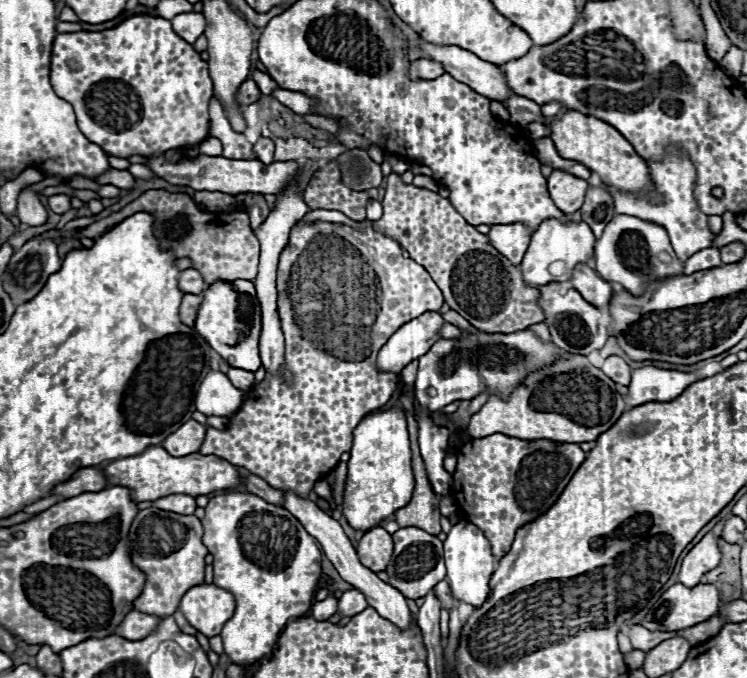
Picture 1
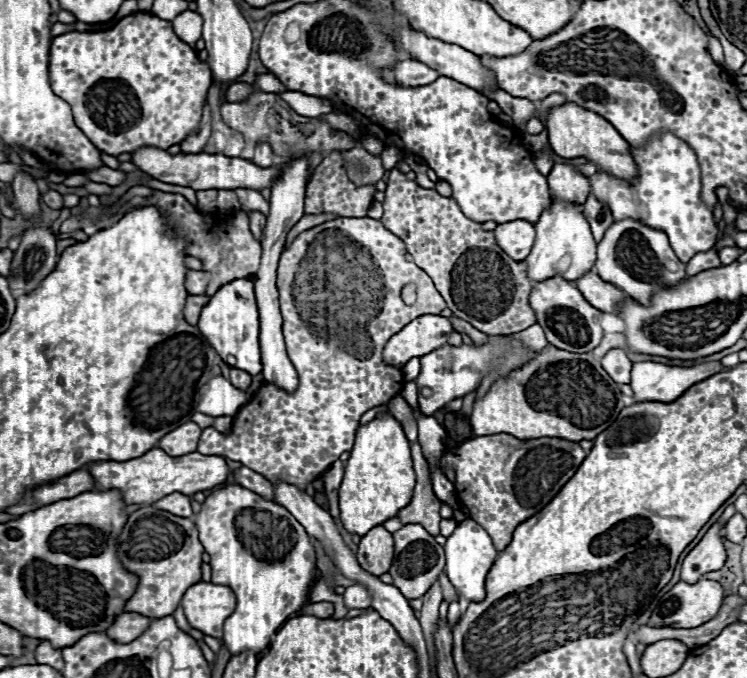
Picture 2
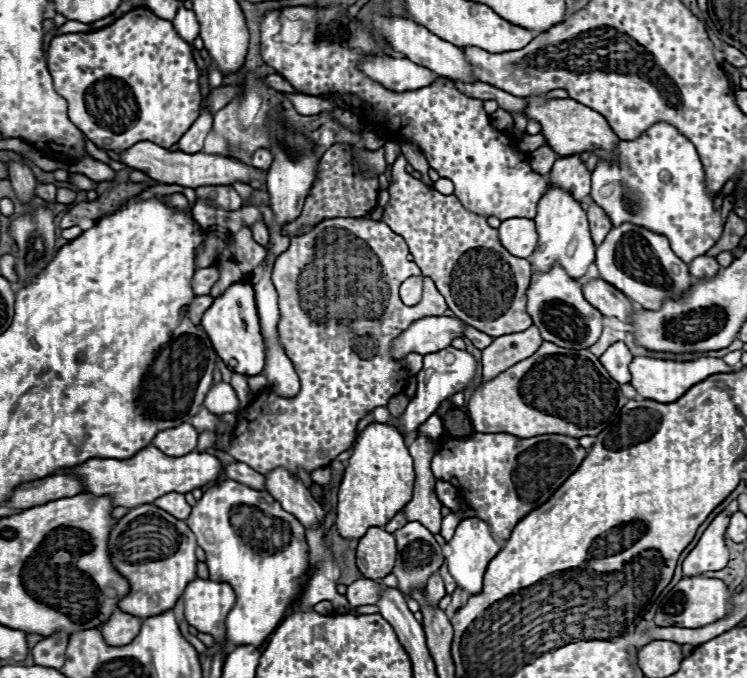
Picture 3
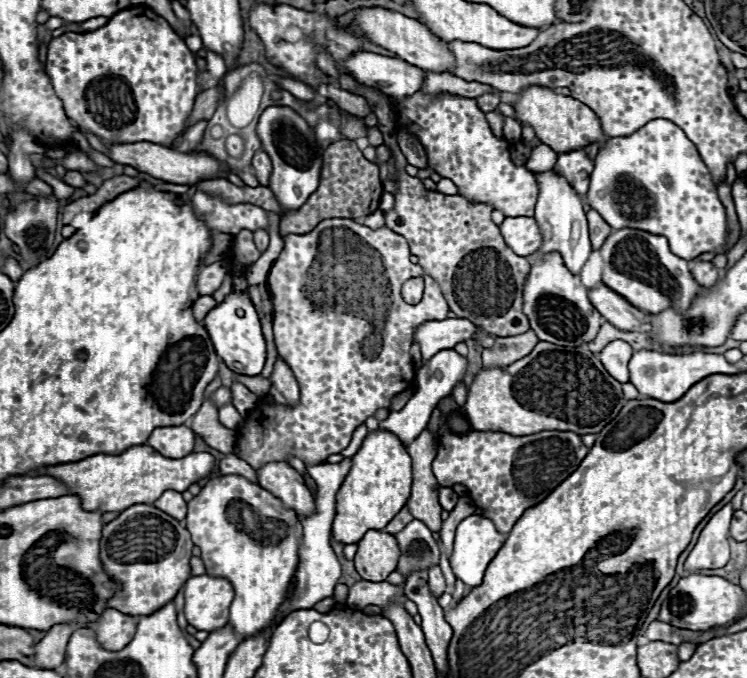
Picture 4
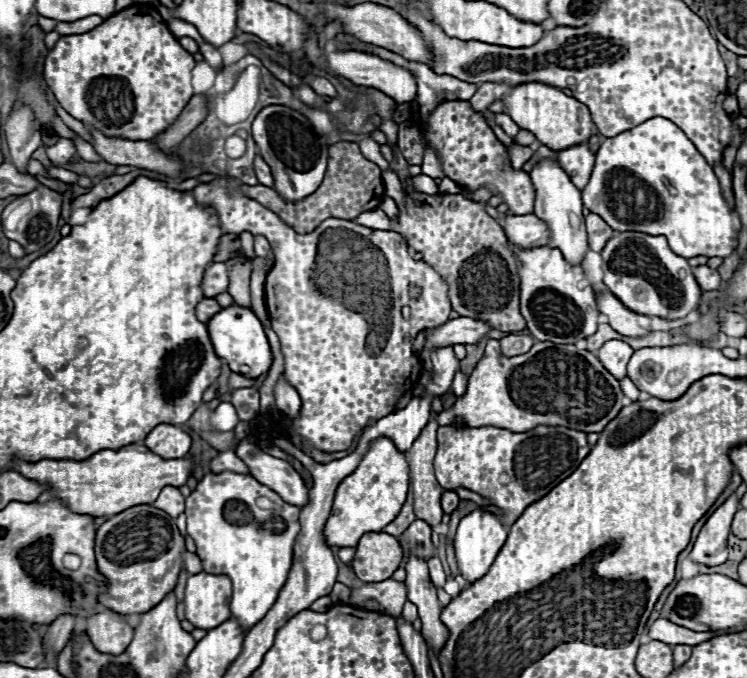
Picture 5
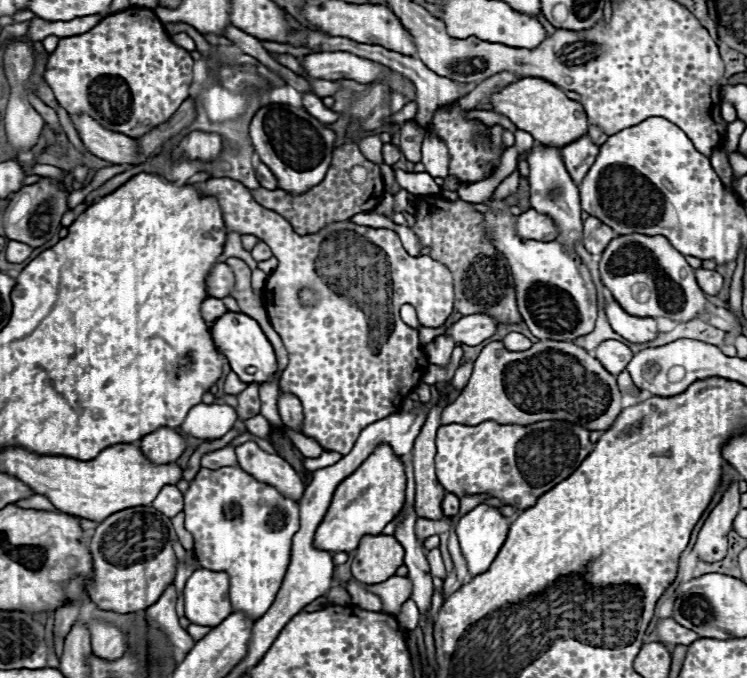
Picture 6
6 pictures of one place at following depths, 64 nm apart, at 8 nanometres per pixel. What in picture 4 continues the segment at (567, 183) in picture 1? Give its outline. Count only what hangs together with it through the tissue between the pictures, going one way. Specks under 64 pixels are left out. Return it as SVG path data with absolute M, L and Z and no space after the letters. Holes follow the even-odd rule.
M572 150L558 156L558 162L554 166L556 174L564 176L568 184L576 190L576 194L584 196L588 192L590 174L592 174L594 162L586 156L584 150Z

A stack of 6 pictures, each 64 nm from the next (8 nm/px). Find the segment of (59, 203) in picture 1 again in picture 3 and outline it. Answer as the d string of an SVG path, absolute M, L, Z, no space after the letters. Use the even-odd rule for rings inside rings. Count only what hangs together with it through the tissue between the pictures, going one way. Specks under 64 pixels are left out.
M38 184L36 186L36 196L40 196L42 200L54 204L56 202L56 186L52 186L52 184Z

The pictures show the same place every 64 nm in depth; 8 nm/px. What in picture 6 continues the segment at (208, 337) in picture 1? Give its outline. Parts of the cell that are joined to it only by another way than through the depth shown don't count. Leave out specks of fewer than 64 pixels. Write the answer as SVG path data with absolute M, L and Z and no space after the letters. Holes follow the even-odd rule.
M226 312L212 322L210 332L212 332L214 344L228 358L230 368L240 376L240 380L244 380L248 384L252 384L252 382L262 384L262 382L268 382L274 376L276 356L274 356L272 344L268 342L260 324L254 318L250 318L244 312ZM250 370L256 370L256 372L250 372Z

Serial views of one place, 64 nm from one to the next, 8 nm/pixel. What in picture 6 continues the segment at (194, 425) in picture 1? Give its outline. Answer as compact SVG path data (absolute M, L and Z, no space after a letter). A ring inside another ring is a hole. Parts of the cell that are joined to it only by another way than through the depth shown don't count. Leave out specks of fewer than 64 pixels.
M162 426L152 434L146 434L140 440L140 446L142 446L142 452L154 464L168 464L168 462L176 462L186 450L186 436L176 428Z

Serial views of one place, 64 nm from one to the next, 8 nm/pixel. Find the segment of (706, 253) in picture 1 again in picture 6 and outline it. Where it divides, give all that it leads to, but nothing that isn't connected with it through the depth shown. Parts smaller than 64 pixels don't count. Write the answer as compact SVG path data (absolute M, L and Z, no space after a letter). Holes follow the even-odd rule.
M698 268L698 270L696 270L696 280L698 280L700 288L702 288L706 294L718 294L720 288L722 288L722 276L720 276L716 270Z

